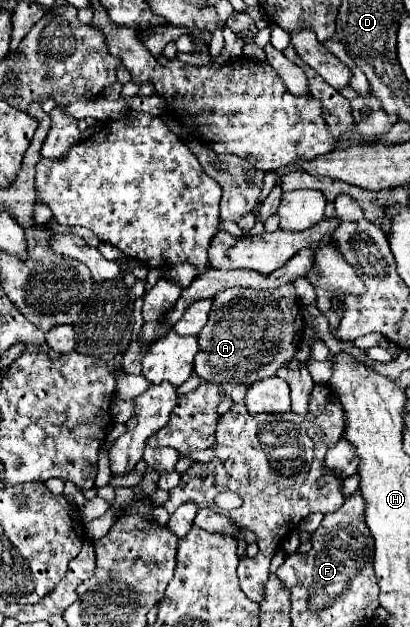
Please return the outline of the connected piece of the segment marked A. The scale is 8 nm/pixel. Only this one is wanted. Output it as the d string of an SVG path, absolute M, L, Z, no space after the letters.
M292 283L268 291L244 287L226 289L212 299L208 323L198 333L200 351L194 361L194 373L204 381L244 385L274 377L296 355L302 341L300 327L300 303Z

